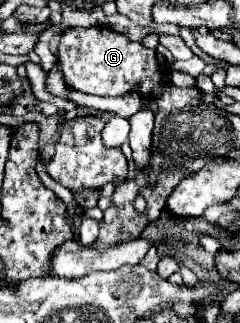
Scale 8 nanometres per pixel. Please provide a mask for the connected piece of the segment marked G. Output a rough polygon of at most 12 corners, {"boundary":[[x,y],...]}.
{"boundary":[[110,27],[64,31],[66,85],[100,97],[156,97],[154,49]]}

